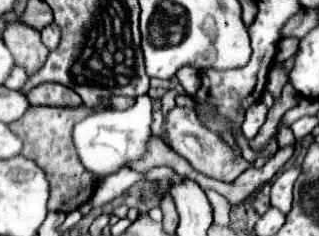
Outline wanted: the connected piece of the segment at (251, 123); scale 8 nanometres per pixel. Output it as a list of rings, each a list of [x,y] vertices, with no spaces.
[[[256,102],[256,104],[252,104],[252,106],[248,108],[246,120],[244,120],[244,124],[242,124],[242,132],[244,132],[244,136],[246,136],[248,140],[252,140],[252,138],[258,134],[260,126],[266,122],[266,114],[268,114],[268,108],[266,108],[262,102]]]

